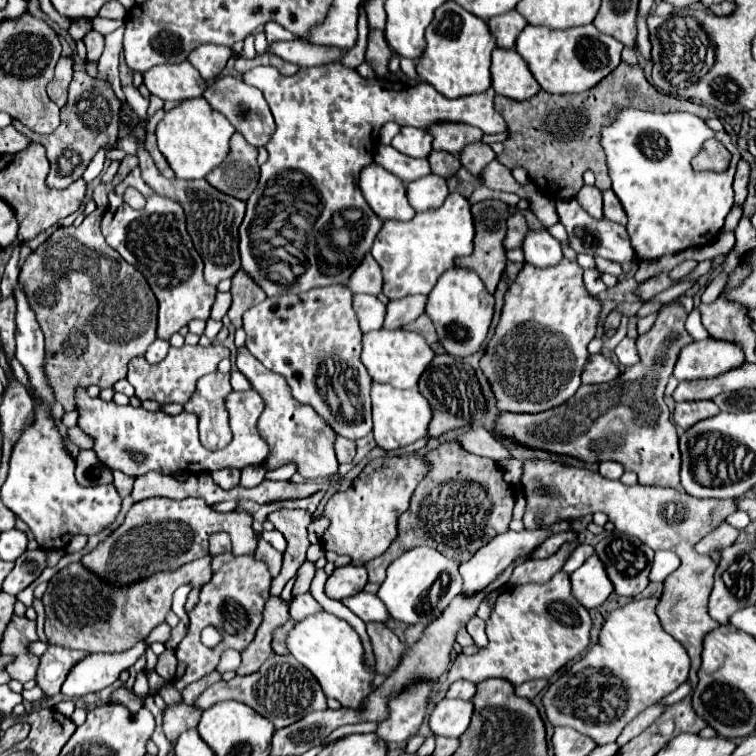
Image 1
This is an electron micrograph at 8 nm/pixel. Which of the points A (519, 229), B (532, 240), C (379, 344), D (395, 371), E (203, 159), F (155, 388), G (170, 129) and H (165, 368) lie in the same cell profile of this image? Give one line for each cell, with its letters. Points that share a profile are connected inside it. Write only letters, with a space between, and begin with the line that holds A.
A
B
C D
E G
F H

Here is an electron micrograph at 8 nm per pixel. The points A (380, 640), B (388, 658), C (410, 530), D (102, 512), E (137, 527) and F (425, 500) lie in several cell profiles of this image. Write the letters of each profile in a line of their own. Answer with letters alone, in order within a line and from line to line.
A B
C F
D
E

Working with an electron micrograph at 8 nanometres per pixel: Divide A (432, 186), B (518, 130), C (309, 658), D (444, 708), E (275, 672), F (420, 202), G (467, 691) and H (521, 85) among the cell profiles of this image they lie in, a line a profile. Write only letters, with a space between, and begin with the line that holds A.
A F
B
C
D
E
G
H

